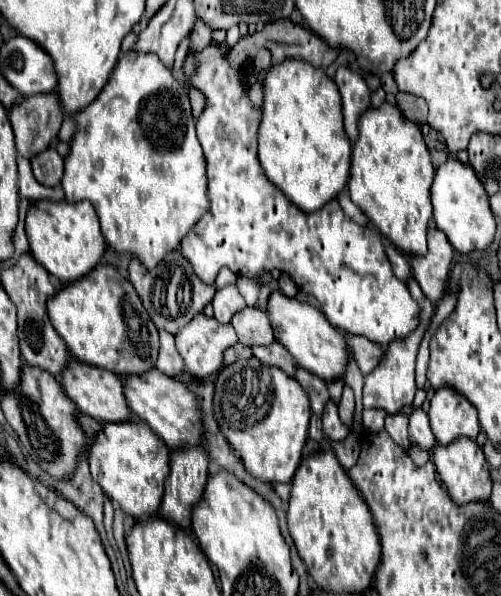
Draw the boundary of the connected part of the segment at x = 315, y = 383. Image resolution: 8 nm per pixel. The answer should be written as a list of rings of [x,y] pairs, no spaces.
[[[298,369],[296,373],[300,385],[306,389],[306,393],[310,395],[310,403],[312,403],[312,411],[314,415],[322,415],[324,411],[324,405],[328,403],[328,387],[326,387],[326,381],[322,381],[320,377],[316,377],[314,373],[306,371],[306,369]]]

